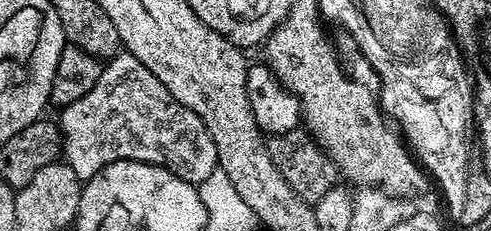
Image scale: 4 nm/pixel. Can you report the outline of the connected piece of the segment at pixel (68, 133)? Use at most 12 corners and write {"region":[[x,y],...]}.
{"region":[[136,56],[61,108],[85,181],[117,159],[195,185],[216,145]]}

